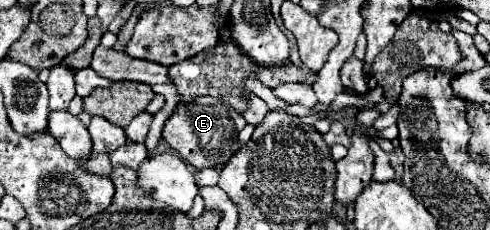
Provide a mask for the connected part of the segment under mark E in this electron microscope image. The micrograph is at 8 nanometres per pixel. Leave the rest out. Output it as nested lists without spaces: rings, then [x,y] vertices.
[[[202,97],[190,105],[178,105],[164,125],[164,141],[192,167],[212,169],[220,163],[226,163],[238,151],[238,133],[244,129],[246,121],[236,113],[228,103]]]

